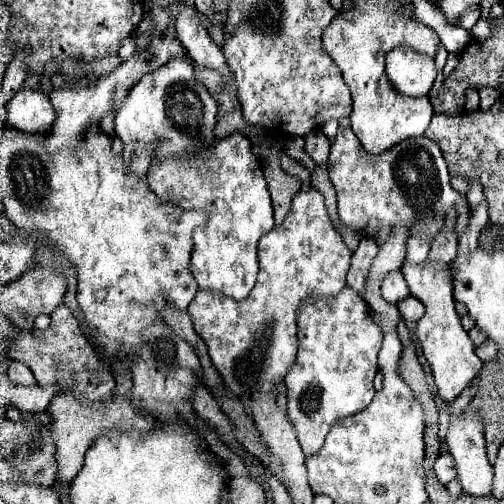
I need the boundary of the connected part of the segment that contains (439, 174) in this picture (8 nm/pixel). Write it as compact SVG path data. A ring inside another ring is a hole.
M340 128L336 138L330 144L330 156L328 156L328 170L330 170L330 180L336 188L338 196L338 214L340 220L350 226L352 230L372 236L374 240L382 242L394 226L408 226L410 230L416 232L440 232L444 222L448 218L456 216L456 206L460 202L460 194L452 190L450 186L450 176L446 162L442 158L440 148L428 140L426 136L420 138L408 138L402 140L400 144L392 146L390 150L378 154L378 162L370 154L362 150L360 140L352 132L352 128Z

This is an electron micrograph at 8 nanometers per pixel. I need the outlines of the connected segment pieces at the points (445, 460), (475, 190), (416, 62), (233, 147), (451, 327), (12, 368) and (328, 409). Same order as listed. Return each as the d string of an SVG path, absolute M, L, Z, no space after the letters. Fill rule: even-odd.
M440 454L434 462L434 472L436 472L436 478L440 480L440 484L448 484L456 478L456 468L454 468L454 460L450 454Z
M468 180L468 194L466 194L466 200L470 202L470 206L478 206L484 196L482 196L482 184L478 180Z
M398 46L388 52L386 74L398 92L406 96L428 96L438 68L432 56L420 54L410 46Z
M238 132L216 140L208 158L202 162L192 162L192 158L186 156L158 158L150 164L146 180L162 204L208 212L206 226L194 230L190 274L202 290L214 290L234 300L244 300L258 276L258 240L274 228L270 194L250 140Z
M432 260L426 264L402 264L404 280L408 282L410 294L418 298L426 306L426 314L418 320L416 336L420 340L424 358L428 360L434 376L434 384L438 386L438 394L446 402L454 402L460 392L470 386L470 382L478 376L482 368L482 360L474 354L476 346L468 338L468 332L460 324L460 316L454 310L454 296L452 296L452 272L450 266L438 266Z
M10 362L8 366L8 376L12 380L12 384L20 386L20 384L34 384L34 374L22 364L22 362Z
M350 286L328 300L318 296L304 300L298 308L296 324L298 354L284 378L286 400L302 452L312 456L322 448L324 436L336 420L358 414L372 402L376 394L372 380L378 372L382 332L372 322L364 298Z

